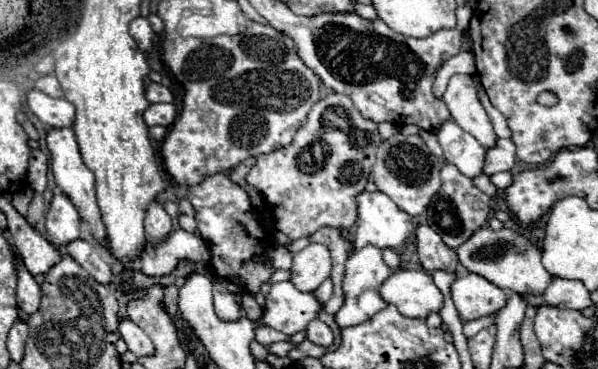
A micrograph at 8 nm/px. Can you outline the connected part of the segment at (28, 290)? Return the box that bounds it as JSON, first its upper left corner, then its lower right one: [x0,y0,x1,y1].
[16,264,40,314]

